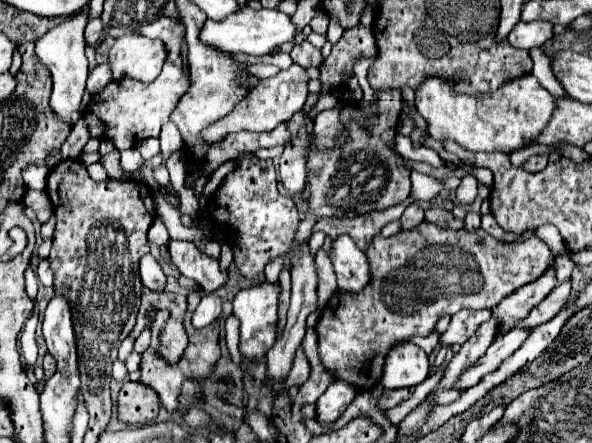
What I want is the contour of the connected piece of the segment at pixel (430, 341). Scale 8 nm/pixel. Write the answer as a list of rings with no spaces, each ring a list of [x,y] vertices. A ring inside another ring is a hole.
[[[432,331],[432,333],[428,333],[426,337],[410,337],[408,341],[410,343],[414,343],[414,345],[418,345],[420,349],[424,349],[428,355],[434,351],[434,347],[438,345],[438,331]]]

